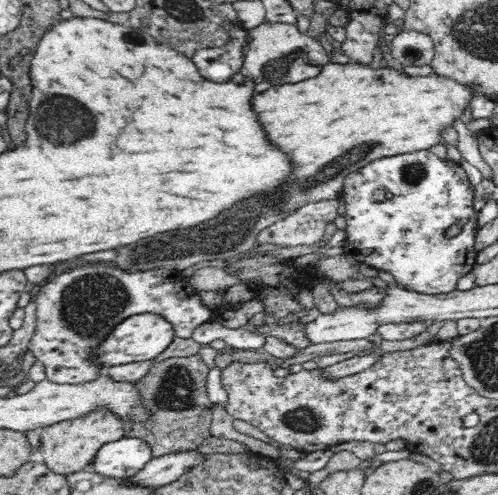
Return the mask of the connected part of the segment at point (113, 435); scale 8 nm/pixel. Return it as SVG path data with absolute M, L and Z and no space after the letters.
M96 413L74 420L57 422L38 430L41 434L40 448L33 449L33 456L56 474L66 475L86 468L96 461L97 452L109 442L124 437L124 422L114 414Z

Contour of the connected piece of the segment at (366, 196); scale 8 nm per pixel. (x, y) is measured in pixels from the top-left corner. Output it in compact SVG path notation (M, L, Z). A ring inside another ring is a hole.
M417 150L416 152L408 152L404 154L383 155L382 158L376 158L372 160L372 162L366 163L359 168L360 170L354 170L352 174L346 175L342 188L340 188L339 191L342 194L342 198L344 198L344 204L346 204L345 212L343 213L347 224L345 227L347 237L343 244L344 254L358 263L367 264L376 269L382 276L390 275L402 289L409 290L410 292L428 295L440 295L454 292L458 280L473 270L473 267L477 263L477 254L479 253L476 251L475 247L475 238L478 230L478 212L476 212L476 209L474 208L474 186L470 184L470 180L468 180L468 176L466 175L464 168L462 168L462 165L453 160L440 159L436 157L436 154L432 154L430 150ZM380 187L383 187L388 192L386 200L382 202L376 201L373 197L374 193ZM454 224L460 224L460 226L462 226L460 234L455 238L446 238L444 232L446 232L450 226L454 226Z

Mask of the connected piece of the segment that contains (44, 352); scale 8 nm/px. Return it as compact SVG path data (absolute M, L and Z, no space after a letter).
M86 264L86 266L80 266L80 268L74 268L74 270L68 270L68 272L62 272L60 276L56 276L52 282L48 282L48 284L44 284L41 286L40 292L38 292L38 298L36 298L37 302L37 325L32 336L32 339L29 343L29 350L33 353L33 356L40 360L43 365L45 366L45 375L46 379L51 380L52 382L57 383L82 383L88 382L92 378L98 378L98 374L104 368L97 368L90 364L90 361L87 360L87 351L94 350L94 348L99 346L99 343L103 342L103 339L115 328L116 324L122 322L122 319L128 318L129 316L136 315L136 314L146 314L151 313L154 315L163 316L170 324L173 326L173 330L175 331L175 337L179 337L182 339L191 338L194 336L194 331L200 328L201 324L208 321L216 321L218 318L218 314L220 314L220 309L224 308L222 305L214 310L210 310L210 308L206 308L204 304L202 304L202 298L200 298L200 292L194 289L187 281L183 280L182 274L175 269L169 270L164 269L162 267L156 269L147 268L144 271L134 271L129 270L129 268L108 268L108 266L96 266L96 264Z

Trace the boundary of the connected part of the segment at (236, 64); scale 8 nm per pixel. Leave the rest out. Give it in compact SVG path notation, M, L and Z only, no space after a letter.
M236 25L228 31L228 40L222 46L202 47L193 54L193 62L200 74L212 82L231 80L236 72L243 72L244 50L248 31Z

